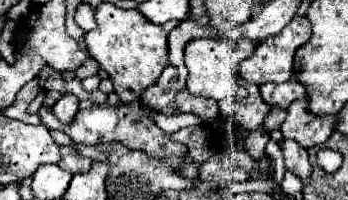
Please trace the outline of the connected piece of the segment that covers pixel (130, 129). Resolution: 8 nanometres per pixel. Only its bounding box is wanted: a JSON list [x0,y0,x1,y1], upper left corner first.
[38,101,188,157]

